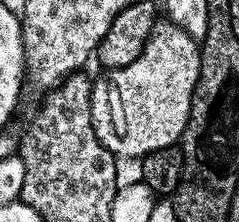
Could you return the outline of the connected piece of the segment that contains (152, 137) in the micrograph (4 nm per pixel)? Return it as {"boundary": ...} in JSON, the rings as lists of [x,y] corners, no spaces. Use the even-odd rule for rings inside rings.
{"boundary":[[[159,21],[146,41],[145,50],[133,63],[106,70],[92,82],[90,115],[93,117],[94,133],[116,158],[142,159],[145,154],[176,144],[182,138],[188,125],[193,91],[200,78],[200,48],[198,40],[189,36],[183,28],[168,21]]]}

